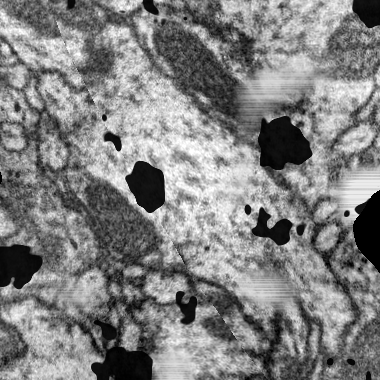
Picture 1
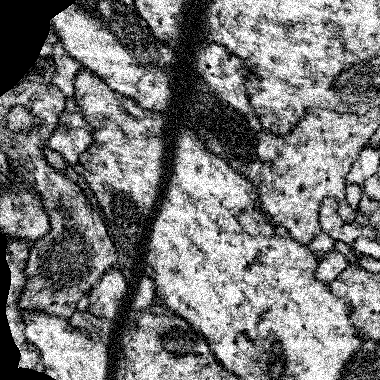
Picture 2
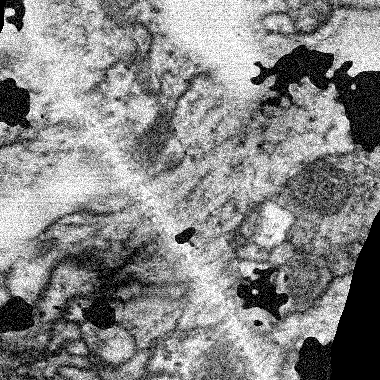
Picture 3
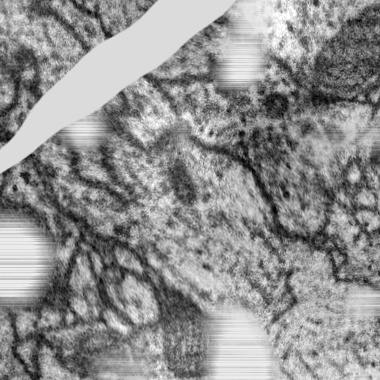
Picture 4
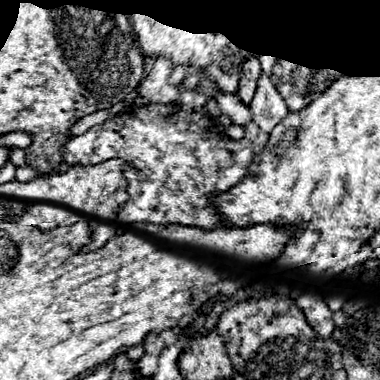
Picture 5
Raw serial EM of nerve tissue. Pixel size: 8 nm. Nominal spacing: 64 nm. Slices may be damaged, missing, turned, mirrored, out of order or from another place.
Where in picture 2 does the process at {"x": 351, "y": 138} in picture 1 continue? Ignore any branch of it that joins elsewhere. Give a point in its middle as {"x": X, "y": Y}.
{"x": 369, "y": 160}

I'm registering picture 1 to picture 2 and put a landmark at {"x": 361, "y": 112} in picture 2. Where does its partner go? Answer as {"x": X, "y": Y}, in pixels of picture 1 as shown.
{"x": 362, "y": 71}

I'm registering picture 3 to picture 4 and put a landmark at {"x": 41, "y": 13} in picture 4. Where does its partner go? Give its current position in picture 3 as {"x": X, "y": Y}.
{"x": 41, "y": 278}

